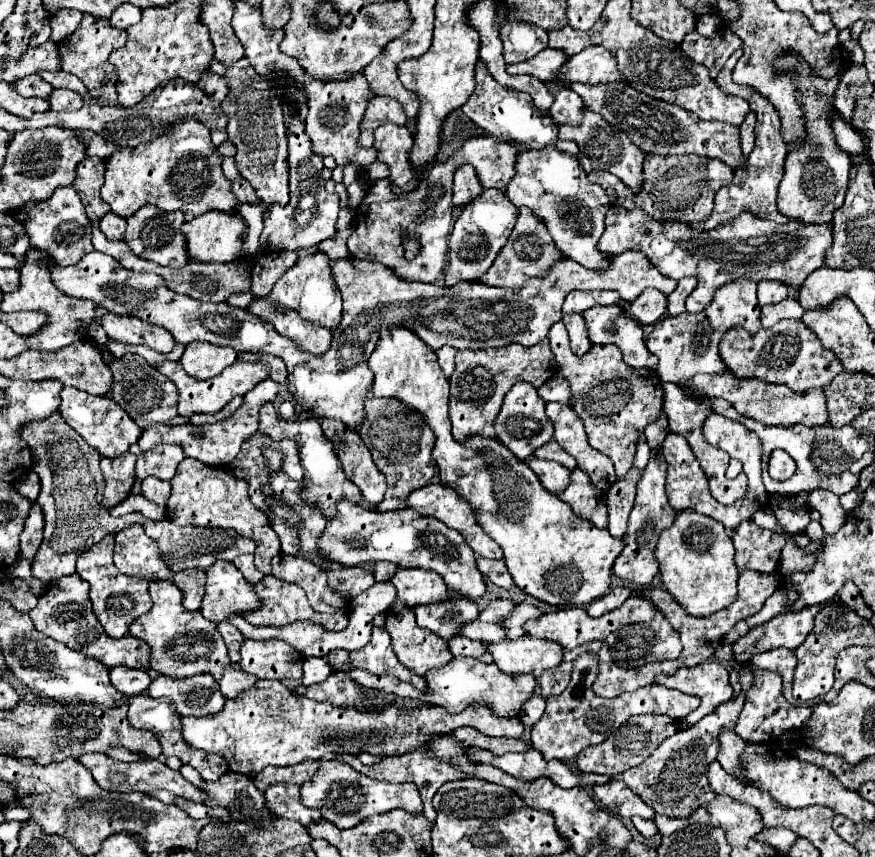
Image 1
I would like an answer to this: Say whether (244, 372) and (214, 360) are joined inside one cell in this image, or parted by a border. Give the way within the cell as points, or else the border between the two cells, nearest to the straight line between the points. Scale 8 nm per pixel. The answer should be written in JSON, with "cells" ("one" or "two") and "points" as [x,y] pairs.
{"cells":"two","points":[[179,361],[183,370],[190,377],[201,380],[213,379],[230,367],[230,365],[237,362],[259,362]]}

